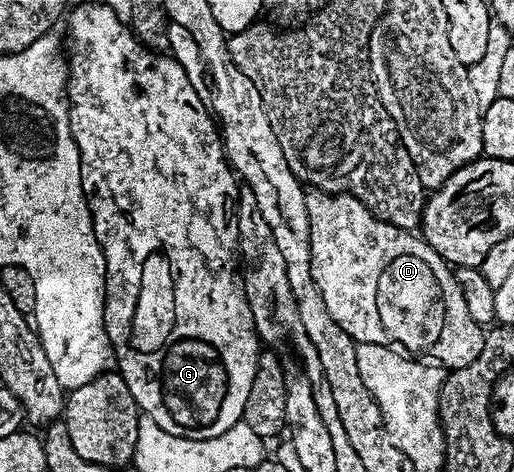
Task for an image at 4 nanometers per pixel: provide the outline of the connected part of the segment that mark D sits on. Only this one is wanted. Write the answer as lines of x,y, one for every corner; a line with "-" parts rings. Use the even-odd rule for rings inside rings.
307,191
306,209
312,278
316,282
316,290
320,290
320,298
324,298
324,306
328,306
328,314
340,322
340,330
347,332
358,344
379,344
418,358
429,358
447,370
468,366
468,362
474,361
476,354
484,350
486,332
468,312
461,286
454,276
455,269
436,254
421,235
379,220
348,192
-
434,316
442,320
435,340

